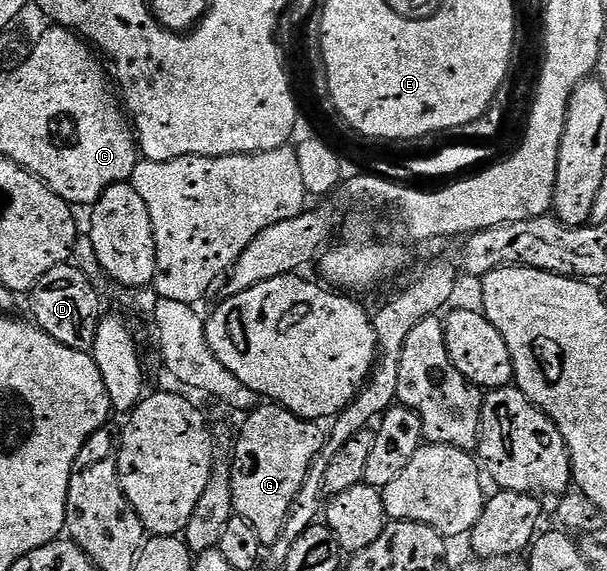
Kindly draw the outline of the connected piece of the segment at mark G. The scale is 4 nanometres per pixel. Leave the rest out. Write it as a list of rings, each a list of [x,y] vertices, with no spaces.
[[[276,404],[258,405],[246,418],[249,419],[237,434],[229,468],[233,508],[236,517],[247,520],[255,528],[262,547],[270,548],[284,532],[291,502],[302,488],[326,435],[316,421],[300,418]]]

